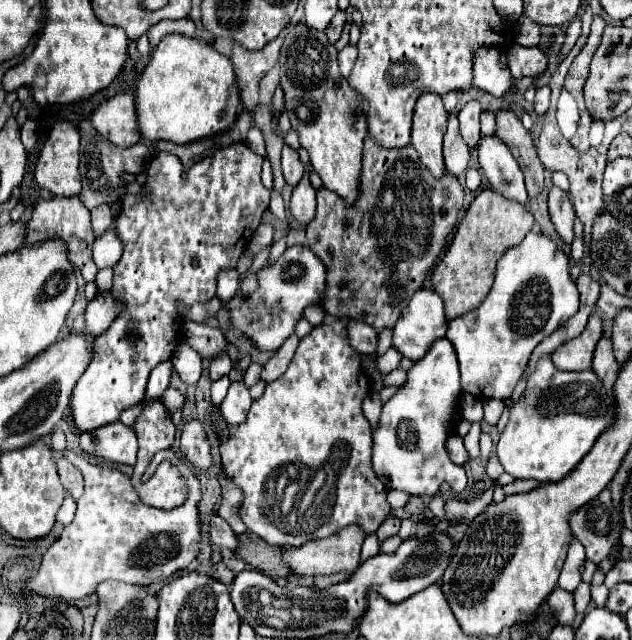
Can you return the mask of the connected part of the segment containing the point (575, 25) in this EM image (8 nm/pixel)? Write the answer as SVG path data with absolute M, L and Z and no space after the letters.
M578 17L574 18L570 23L565 34L564 43L560 49L561 56L566 57L575 45L577 39L581 34L581 25L581 21Z

